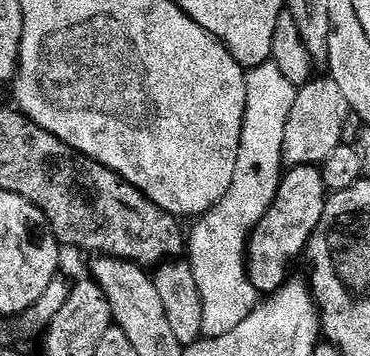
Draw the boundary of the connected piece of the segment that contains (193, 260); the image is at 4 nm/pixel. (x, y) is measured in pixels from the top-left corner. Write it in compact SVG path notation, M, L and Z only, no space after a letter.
M273 61L264 62L262 66L254 66L246 73L245 83L247 84L247 109L245 109L245 119L243 120L243 132L241 133L241 143L239 144L239 160L235 164L235 180L231 180L231 188L223 196L223 200L218 206L200 215L192 223L193 231L190 229L187 234L187 262L193 267L195 272L195 280L199 284L199 296L203 296L203 335L205 338L222 338L227 334L239 328L239 324L243 324L243 320L247 320L250 313L257 309L259 305L259 295L257 289L251 284L249 279L249 267L247 265L247 255L249 253L249 238L253 235L253 229L263 220L263 216L271 208L271 204L277 199L279 192L279 184L283 177L283 167L285 166L285 157L283 156L283 142L285 140L285 129L287 128L287 116L291 116L291 108L295 105L295 96L298 87L291 84L291 80L287 80L287 76L283 76L283 72L279 72L279 64Z

